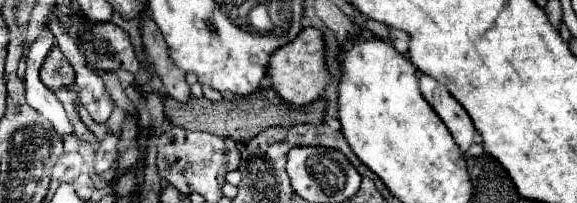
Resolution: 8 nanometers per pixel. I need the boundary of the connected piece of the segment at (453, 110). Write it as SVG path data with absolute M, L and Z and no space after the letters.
M423 74L419 78L419 86L421 86L423 98L445 122L453 140L461 148L461 152L467 152L467 148L473 144L473 136L477 130L473 128L471 118L467 116L463 106L447 92L447 88L443 88L443 84L439 84L435 78L431 78L427 74Z

